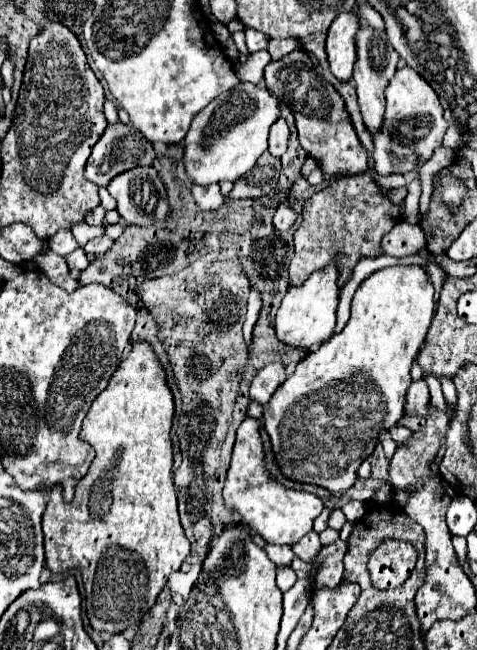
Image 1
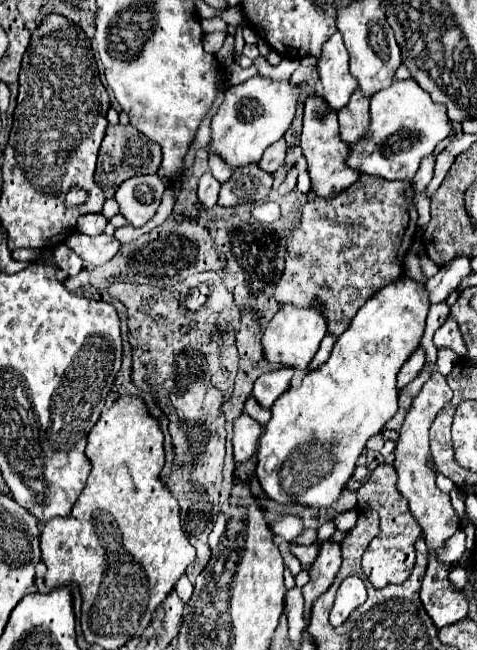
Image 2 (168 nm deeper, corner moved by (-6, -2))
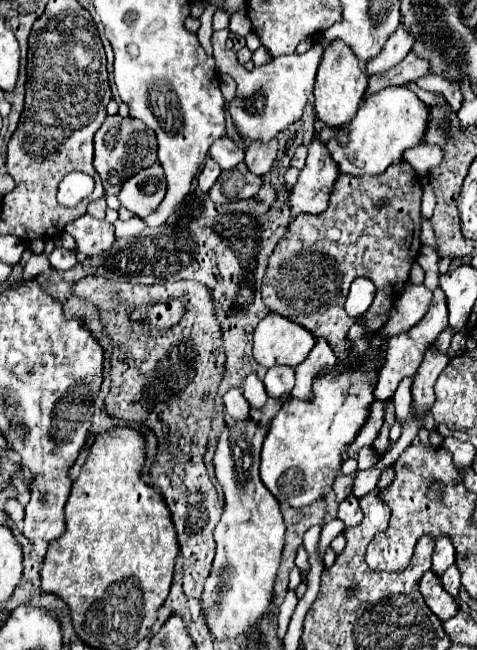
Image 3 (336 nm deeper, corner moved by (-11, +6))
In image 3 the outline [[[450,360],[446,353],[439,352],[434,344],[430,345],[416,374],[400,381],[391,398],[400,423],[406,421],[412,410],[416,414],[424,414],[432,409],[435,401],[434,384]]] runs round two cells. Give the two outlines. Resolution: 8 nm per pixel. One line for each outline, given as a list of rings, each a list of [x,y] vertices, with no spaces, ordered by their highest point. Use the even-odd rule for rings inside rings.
[[[434,344],[425,350],[424,360],[413,376],[413,412],[424,414],[432,409],[432,403],[435,401],[434,384],[450,360],[451,358],[446,353],[439,352]]]
[[[406,377],[398,384],[398,389],[394,392],[391,400],[394,401],[395,416],[399,419],[400,423],[404,423],[408,415],[411,414],[413,399],[411,388],[413,384],[413,377]]]

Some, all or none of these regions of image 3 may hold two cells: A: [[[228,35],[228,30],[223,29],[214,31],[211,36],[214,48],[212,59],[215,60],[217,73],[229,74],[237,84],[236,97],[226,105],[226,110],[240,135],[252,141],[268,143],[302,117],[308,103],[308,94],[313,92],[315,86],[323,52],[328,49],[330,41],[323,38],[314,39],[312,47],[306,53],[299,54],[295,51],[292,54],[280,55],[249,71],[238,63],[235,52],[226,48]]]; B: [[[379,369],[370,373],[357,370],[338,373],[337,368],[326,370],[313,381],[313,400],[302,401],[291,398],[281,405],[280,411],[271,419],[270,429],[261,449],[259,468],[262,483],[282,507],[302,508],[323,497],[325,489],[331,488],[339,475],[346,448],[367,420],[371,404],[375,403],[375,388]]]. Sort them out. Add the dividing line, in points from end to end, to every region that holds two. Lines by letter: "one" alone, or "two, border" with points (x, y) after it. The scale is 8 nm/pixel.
A: one
B: one

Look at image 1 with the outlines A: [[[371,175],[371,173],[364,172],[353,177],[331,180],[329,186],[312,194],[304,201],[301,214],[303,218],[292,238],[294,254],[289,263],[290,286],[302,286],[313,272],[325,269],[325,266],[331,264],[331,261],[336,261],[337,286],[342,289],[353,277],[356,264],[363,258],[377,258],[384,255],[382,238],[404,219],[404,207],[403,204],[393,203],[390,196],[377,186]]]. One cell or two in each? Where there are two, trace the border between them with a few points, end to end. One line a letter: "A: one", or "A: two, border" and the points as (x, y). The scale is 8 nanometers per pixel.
A: one

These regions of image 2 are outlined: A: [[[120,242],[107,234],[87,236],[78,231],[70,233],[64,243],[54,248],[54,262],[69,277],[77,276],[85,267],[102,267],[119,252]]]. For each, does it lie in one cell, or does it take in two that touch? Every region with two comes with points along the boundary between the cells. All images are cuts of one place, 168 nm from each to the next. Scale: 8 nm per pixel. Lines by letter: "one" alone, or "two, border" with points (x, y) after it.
A: two, border (63, 243), (79, 257), (85, 266)

